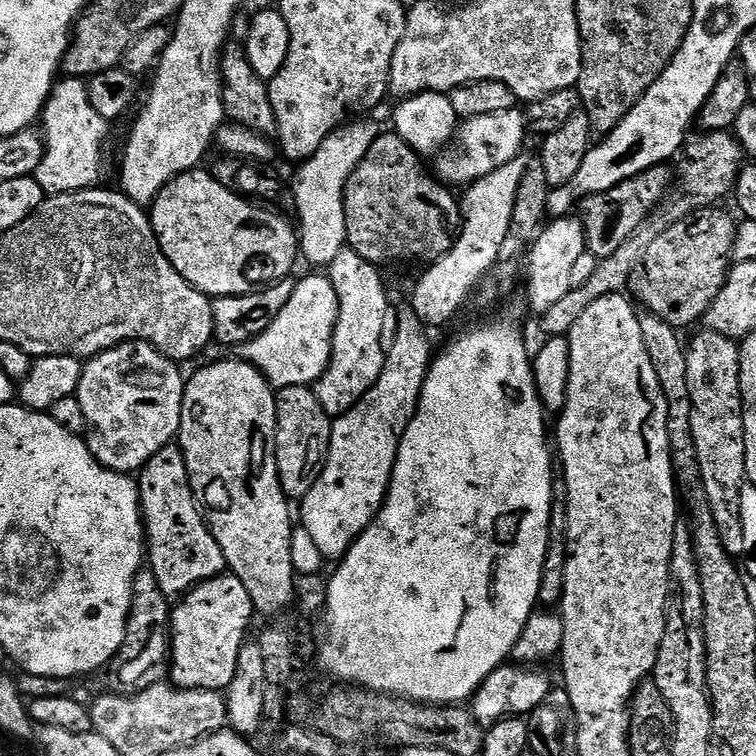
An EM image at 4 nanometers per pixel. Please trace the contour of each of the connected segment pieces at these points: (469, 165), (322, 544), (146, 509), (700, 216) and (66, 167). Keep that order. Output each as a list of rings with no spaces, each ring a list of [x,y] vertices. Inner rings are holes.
[[[520,110],[486,114],[463,121],[459,125],[454,142],[449,143],[435,157],[435,160],[437,159],[435,179],[444,186],[453,186],[452,184],[471,186],[484,176],[489,176],[494,170],[506,166],[511,160],[517,159],[521,155],[519,152],[524,144],[524,136],[526,137],[526,125],[524,113]]]
[[[411,306],[395,309],[396,337],[387,345],[382,374],[378,382],[350,411],[332,420],[328,454],[320,476],[298,508],[302,526],[310,532],[323,554],[343,557],[355,540],[372,524],[380,512],[392,480],[392,467],[400,440],[412,420],[422,394],[434,347],[428,341],[429,329]]]
[[[169,446],[158,450],[158,454],[154,454],[154,458],[150,458],[150,462],[144,464],[138,473],[138,489],[146,533],[146,560],[151,572],[160,572],[164,588],[168,588],[168,584],[176,584],[176,588],[188,592],[204,580],[214,578],[225,571],[224,555],[214,534],[207,526],[195,496],[192,495],[192,487],[188,484],[186,462],[179,447]]]
[[[716,206],[700,208],[674,222],[674,226],[662,230],[662,234],[646,246],[640,260],[632,267],[626,287],[631,299],[674,329],[688,328],[695,320],[697,323],[728,278],[732,239],[738,224],[720,210]]]
[[[65,77],[53,85],[42,113],[42,135],[45,139],[42,162],[36,167],[34,178],[47,195],[84,191],[101,180],[102,140],[109,123],[92,106],[83,79]]]

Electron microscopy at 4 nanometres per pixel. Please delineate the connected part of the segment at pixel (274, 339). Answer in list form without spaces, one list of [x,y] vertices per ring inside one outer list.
[[[325,275],[308,276],[293,285],[291,296],[274,322],[248,343],[239,345],[239,359],[252,364],[273,389],[315,385],[328,368],[333,328],[337,322],[337,295]]]

